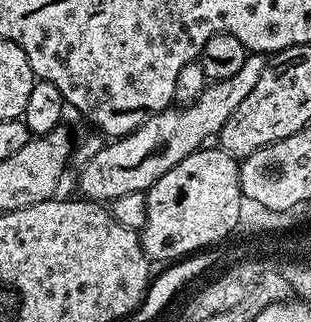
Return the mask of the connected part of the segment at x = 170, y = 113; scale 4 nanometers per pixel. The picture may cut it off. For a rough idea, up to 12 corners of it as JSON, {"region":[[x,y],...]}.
{"region":[[247,55],[191,104],[165,108],[81,165],[79,193],[149,190],[228,122],[264,74]]}

